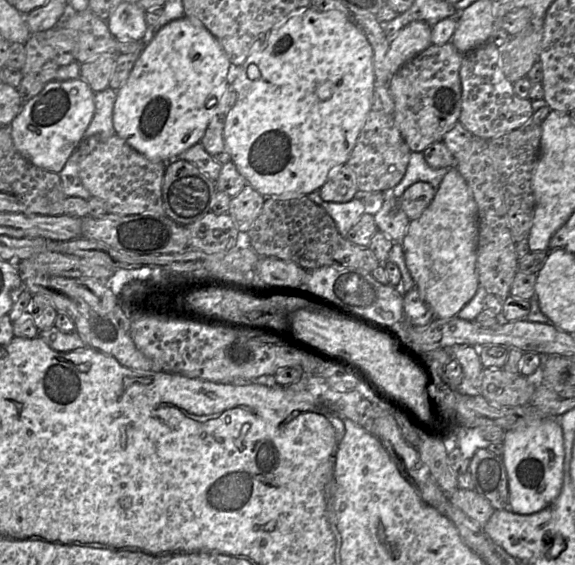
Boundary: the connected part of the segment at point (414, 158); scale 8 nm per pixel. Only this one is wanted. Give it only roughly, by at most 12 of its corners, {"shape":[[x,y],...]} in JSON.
{"shape":[[411,151],[405,175],[392,188],[400,199],[409,186],[427,182],[437,190],[449,168],[430,167]]}

